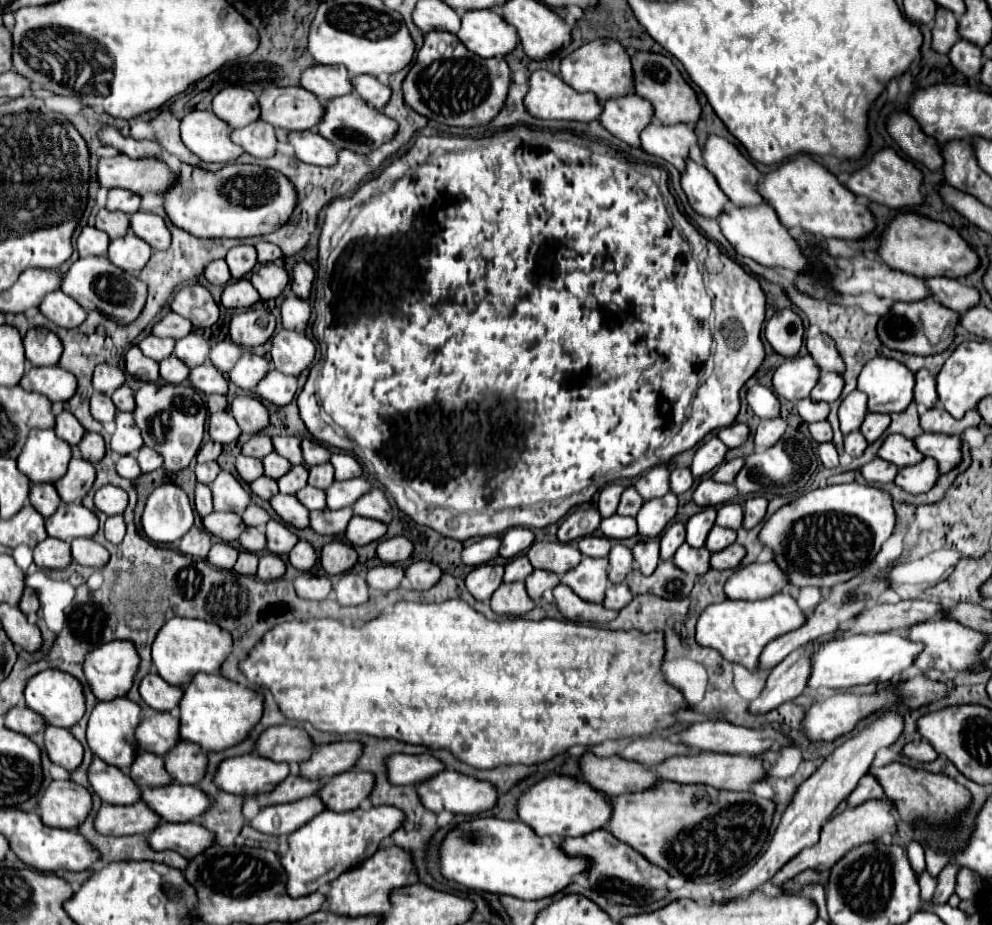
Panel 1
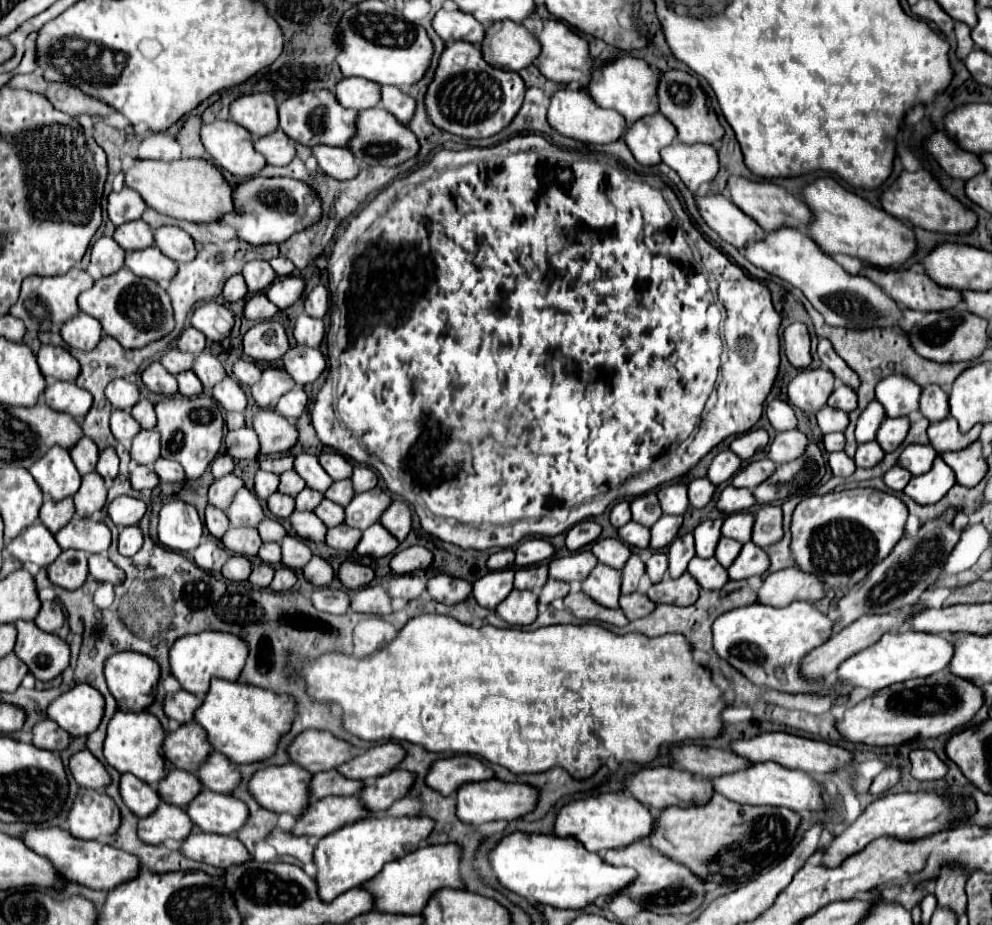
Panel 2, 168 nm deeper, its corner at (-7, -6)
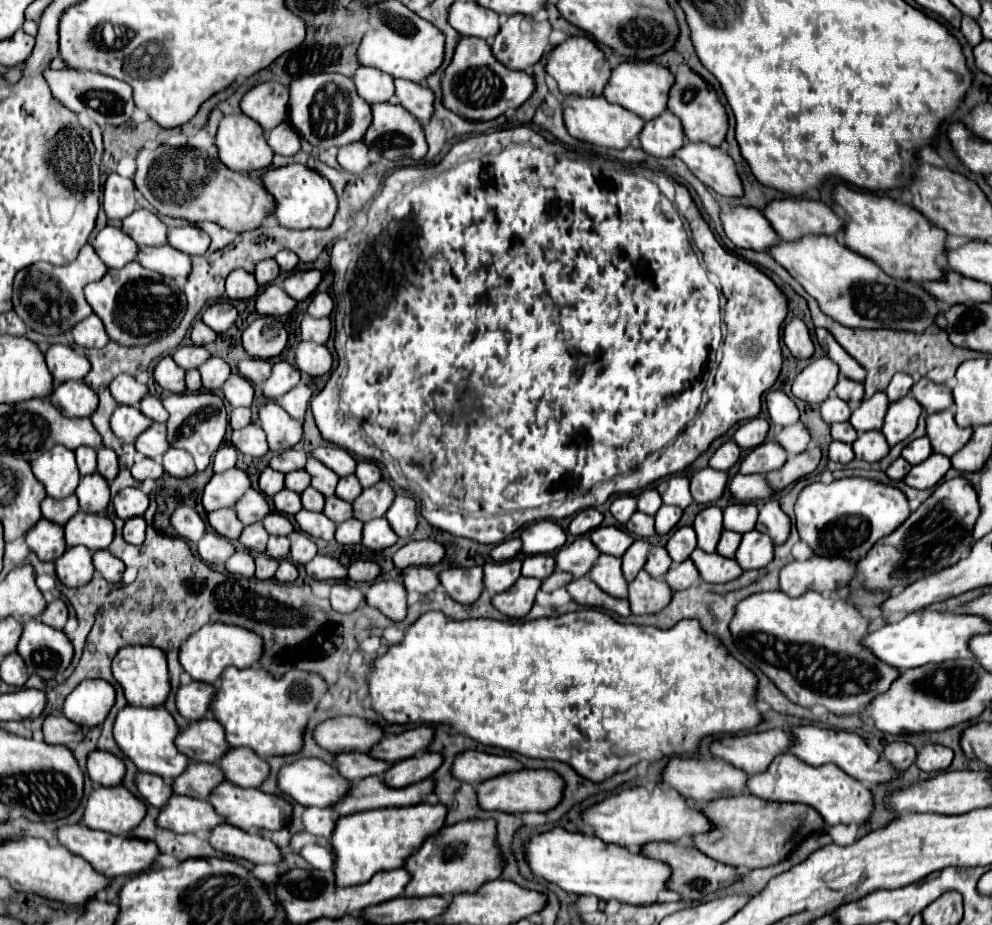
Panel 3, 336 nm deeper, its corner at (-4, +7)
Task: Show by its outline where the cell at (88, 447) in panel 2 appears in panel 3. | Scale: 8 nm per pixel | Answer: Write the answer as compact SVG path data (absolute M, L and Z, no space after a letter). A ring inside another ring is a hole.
M78 448L76 462L78 462L78 470L82 476L94 474L96 472L96 450L94 448Z

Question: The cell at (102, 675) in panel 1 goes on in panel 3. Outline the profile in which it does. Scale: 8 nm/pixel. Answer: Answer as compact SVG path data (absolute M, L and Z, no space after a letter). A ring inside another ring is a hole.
M126 646L122 652L116 654L112 662L114 678L124 688L124 696L128 704L132 706L144 706L144 708L158 708L164 706L168 694L170 694L170 676L166 666L166 654L160 648L154 646Z

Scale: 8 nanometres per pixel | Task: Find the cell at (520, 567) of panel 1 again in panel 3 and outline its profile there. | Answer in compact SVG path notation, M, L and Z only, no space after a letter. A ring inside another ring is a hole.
M536 554L528 556L522 564L522 576L534 576L540 580L546 580L554 572L554 556L552 554Z

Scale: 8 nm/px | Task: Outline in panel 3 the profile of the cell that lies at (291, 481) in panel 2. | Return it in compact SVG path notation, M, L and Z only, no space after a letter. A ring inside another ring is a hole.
M298 470L298 472L288 472L286 474L286 488L288 490L302 494L308 486L310 486L310 474L306 470Z

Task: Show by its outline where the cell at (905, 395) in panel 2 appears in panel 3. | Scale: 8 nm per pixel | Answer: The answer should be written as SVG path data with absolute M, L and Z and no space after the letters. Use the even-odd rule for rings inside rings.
M898 374L898 376L894 376L892 382L890 382L888 388L886 388L886 394L888 394L890 402L896 402L896 400L900 400L902 396L906 396L906 394L910 392L912 384L914 384L912 376L906 376L906 374Z

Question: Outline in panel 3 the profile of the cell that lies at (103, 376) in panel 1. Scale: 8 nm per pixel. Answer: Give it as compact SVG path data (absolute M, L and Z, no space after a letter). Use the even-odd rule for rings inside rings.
M120 374L112 380L110 392L118 404L136 406L136 404L140 404L142 396L148 394L148 386L140 384L136 378L132 378L128 374Z

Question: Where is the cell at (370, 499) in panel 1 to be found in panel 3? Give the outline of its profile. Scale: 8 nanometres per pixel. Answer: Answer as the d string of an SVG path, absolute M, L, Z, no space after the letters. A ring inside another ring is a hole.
M396 496L396 500L392 502L392 506L386 512L386 520L390 522L392 530L408 540L412 536L412 532L418 526L418 518L416 518L416 502L410 496Z

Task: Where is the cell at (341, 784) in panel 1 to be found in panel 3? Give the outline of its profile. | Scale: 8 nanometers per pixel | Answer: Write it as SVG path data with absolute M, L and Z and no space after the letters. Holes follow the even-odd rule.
M436 752L416 754L412 758L396 762L390 770L382 774L382 780L392 788L404 788L430 778L440 768L440 764L442 764L442 754Z

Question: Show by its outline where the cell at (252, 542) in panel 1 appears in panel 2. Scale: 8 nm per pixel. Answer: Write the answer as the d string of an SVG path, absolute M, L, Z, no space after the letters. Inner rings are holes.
M263 543L257 557L263 561L263 563L269 563L269 565L279 565L281 563L281 547L279 543Z

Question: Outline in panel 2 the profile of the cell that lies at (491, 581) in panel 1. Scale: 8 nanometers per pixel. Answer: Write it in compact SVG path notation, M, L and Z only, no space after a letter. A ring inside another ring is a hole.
M513 569L489 571L473 583L473 597L485 609L495 609L513 589Z

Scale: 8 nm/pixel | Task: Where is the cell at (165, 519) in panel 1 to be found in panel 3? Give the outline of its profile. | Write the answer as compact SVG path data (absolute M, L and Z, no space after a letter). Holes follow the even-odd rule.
M178 506L174 510L172 526L182 538L186 538L190 542L198 542L206 532L206 524L198 516L198 512L194 508L188 508L188 506Z

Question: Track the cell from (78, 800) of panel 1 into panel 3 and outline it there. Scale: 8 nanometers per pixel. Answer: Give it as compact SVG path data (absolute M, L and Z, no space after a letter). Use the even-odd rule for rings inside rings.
M98 786L88 798L84 824L88 828L114 832L118 836L130 832L134 824L140 824L142 816L146 816L146 804L124 786Z

